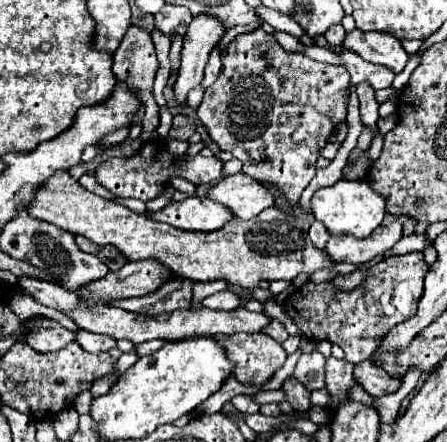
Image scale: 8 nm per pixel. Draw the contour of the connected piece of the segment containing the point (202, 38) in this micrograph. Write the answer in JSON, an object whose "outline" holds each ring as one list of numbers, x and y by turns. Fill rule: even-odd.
{"outline":[[194,17,188,25,188,31,184,35,182,65,174,85,176,99,180,103,184,103,188,91,202,81,208,53,224,37,224,33,226,29,216,21,216,17]]}

